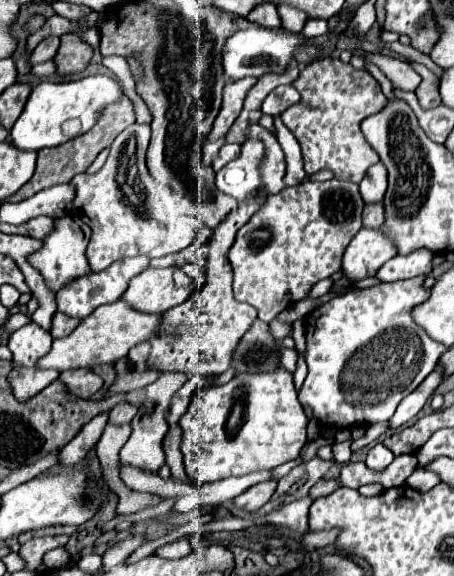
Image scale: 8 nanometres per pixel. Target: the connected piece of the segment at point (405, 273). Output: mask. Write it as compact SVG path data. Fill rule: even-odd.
M416 250L408 256L394 256L388 260L378 272L376 278L380 282L396 282L396 280L408 280L416 278L420 274L430 274L432 270L432 252L430 250Z

